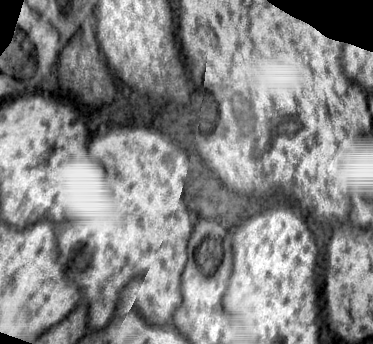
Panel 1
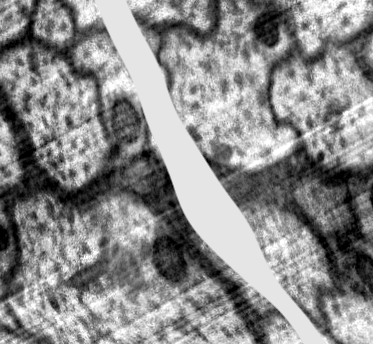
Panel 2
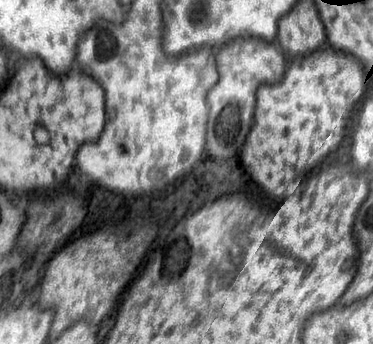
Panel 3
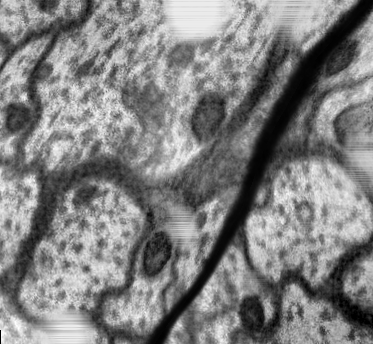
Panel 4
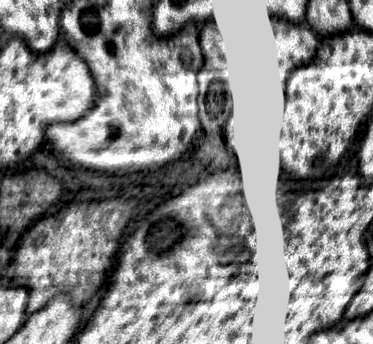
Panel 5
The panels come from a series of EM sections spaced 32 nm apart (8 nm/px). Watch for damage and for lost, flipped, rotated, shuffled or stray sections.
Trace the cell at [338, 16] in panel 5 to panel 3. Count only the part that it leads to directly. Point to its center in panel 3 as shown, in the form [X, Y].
[301, 32]

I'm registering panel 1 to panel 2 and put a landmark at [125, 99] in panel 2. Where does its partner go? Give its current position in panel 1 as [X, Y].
[200, 278]

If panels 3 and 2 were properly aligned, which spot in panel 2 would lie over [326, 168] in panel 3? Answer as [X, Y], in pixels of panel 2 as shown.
[49, 186]

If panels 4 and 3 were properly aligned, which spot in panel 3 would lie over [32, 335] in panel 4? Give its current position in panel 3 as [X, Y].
[354, 39]

